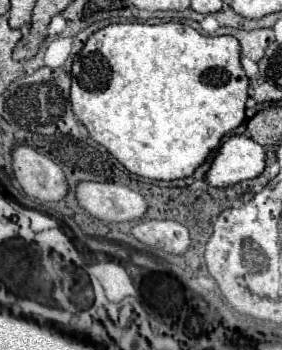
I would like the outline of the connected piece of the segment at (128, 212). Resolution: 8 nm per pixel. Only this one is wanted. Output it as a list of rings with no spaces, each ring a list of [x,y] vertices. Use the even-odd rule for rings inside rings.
[[[78,182],[76,200],[88,214],[102,222],[138,220],[146,212],[146,200],[142,194],[128,186],[108,182]]]

